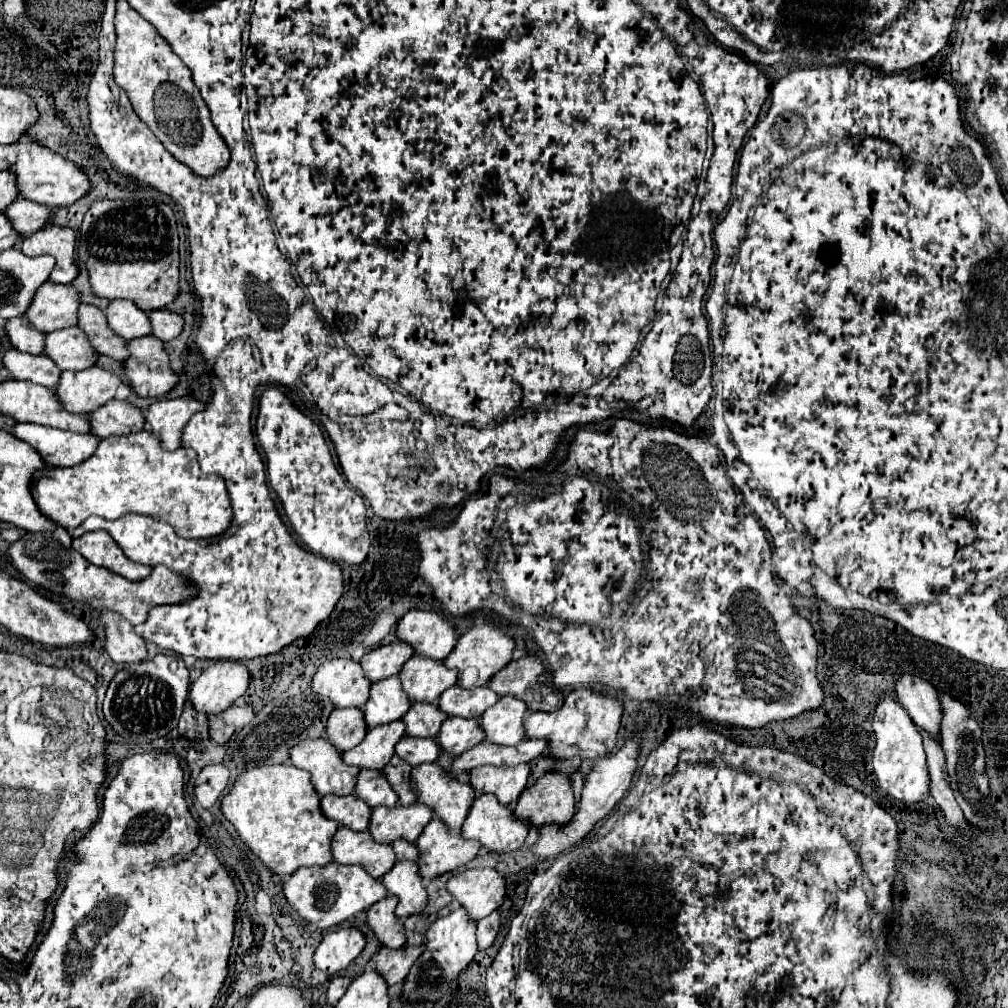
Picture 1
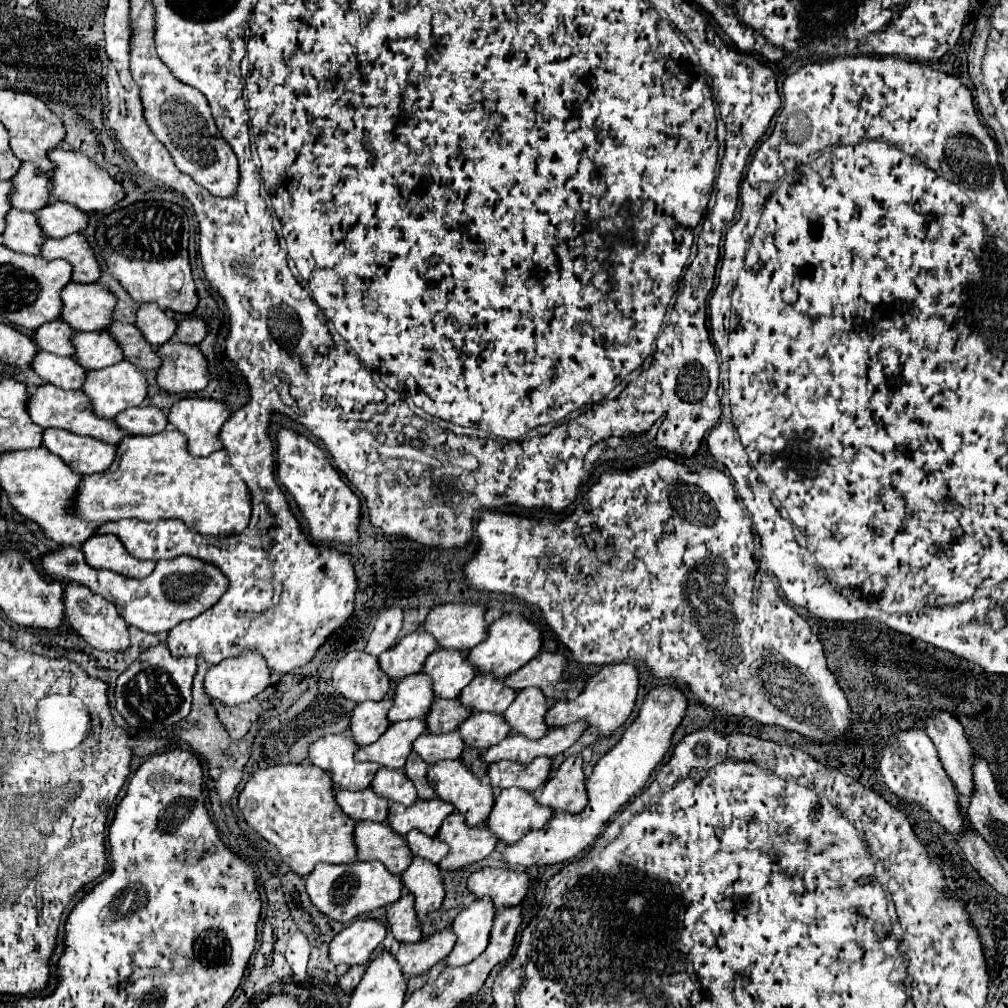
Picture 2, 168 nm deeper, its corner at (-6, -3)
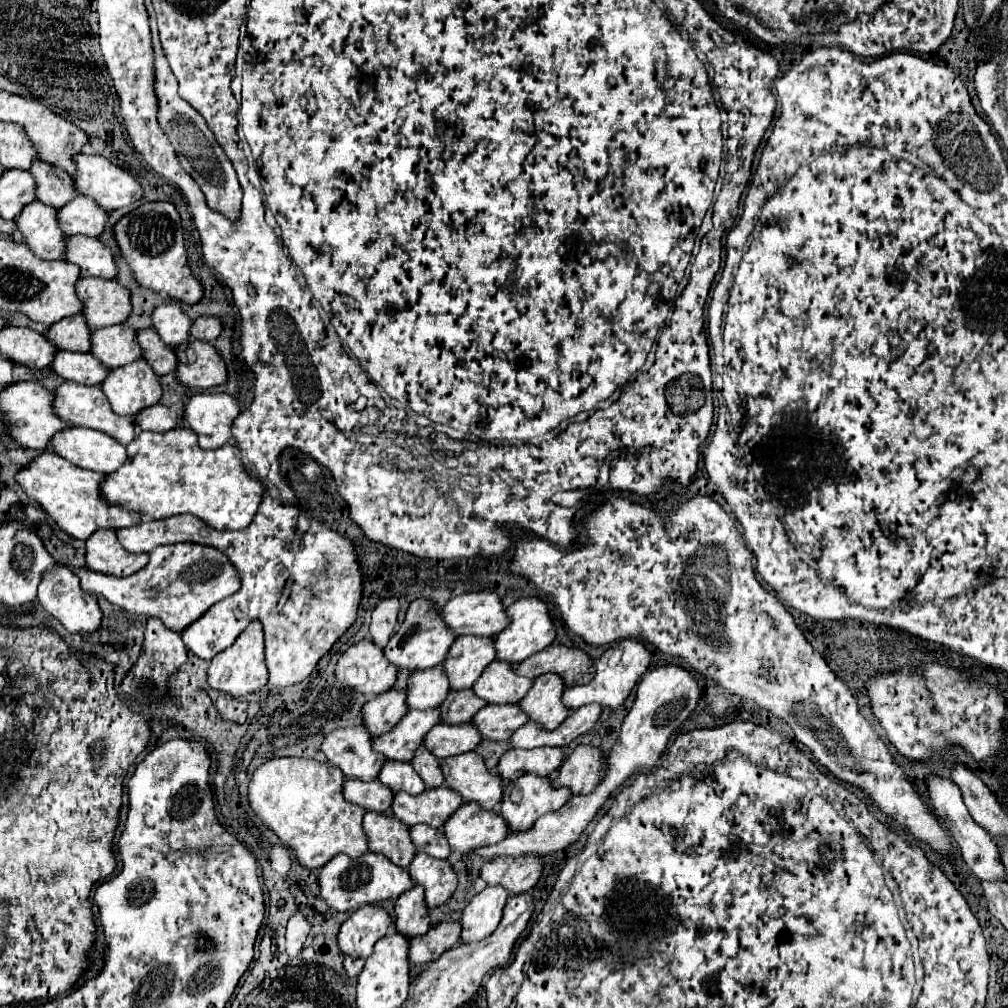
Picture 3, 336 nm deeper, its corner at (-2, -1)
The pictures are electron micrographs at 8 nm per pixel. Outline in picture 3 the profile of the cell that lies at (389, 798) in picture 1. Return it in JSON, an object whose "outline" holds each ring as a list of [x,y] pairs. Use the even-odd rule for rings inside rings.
{"outline":[[[388,760],[384,764],[384,768],[380,770],[378,776],[380,782],[384,782],[388,788],[392,788],[394,792],[408,792],[408,794],[420,794],[426,790],[424,780],[416,774],[416,770],[412,768],[410,762],[398,762],[398,760]]]}

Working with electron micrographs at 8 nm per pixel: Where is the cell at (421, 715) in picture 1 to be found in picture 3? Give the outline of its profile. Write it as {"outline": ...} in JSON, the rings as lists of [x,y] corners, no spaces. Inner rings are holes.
{"outline":[[[452,690],[442,702],[442,722],[446,724],[466,724],[486,702],[478,698],[472,690]]]}

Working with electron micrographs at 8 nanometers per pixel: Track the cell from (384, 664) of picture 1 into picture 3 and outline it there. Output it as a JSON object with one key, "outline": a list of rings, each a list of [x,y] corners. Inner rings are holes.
{"outline":[[[416,598],[410,602],[406,618],[398,632],[390,638],[388,646],[384,648],[386,658],[398,666],[398,668],[408,668],[408,670],[420,670],[420,668],[434,668],[436,664],[442,664],[452,642],[456,636],[448,626],[444,626],[444,620],[440,618],[440,610],[434,606],[430,598]]]}

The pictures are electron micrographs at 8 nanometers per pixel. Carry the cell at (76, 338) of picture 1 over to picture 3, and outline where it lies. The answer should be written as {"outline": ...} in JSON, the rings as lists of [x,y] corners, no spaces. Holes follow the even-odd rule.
{"outline":[[[114,324],[92,332],[92,354],[102,360],[108,368],[120,368],[128,362],[142,358],[142,348],[132,326]]]}

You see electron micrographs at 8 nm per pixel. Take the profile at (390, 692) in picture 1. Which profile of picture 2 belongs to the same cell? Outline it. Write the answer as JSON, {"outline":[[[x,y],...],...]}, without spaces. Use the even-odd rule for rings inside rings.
{"outline":[[[418,672],[412,676],[406,676],[400,680],[400,684],[394,688],[392,696],[392,708],[388,710],[388,722],[400,722],[410,718],[424,718],[430,710],[430,704],[434,700],[432,692],[432,680]]]}

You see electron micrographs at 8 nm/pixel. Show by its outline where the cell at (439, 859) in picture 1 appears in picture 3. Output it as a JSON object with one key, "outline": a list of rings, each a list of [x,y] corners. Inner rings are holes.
{"outline":[[[476,802],[462,804],[444,824],[446,838],[454,852],[470,852],[478,846],[500,842],[508,836],[508,826],[496,810],[480,810]]]}

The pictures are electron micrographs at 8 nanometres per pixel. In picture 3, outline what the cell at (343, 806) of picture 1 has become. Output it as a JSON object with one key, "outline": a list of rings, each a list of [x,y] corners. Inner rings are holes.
{"outline":[[[350,778],[344,784],[344,798],[352,804],[364,806],[366,810],[384,812],[390,808],[394,792],[388,786],[384,786],[380,780],[360,782],[358,778]]]}

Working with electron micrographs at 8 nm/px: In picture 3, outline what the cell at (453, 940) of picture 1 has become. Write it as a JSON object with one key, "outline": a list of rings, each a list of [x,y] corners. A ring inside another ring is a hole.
{"outline":[[[486,886],[462,914],[462,942],[480,942],[500,924],[508,892],[502,886]]]}

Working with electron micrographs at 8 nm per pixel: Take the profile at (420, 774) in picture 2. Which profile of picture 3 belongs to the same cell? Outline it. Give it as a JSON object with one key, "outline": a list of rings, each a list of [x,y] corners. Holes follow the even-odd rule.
{"outline":[[[420,746],[416,750],[412,766],[422,776],[422,780],[426,782],[426,788],[438,788],[438,786],[442,786],[444,776],[440,774],[440,760],[432,752],[424,750],[424,746]]]}

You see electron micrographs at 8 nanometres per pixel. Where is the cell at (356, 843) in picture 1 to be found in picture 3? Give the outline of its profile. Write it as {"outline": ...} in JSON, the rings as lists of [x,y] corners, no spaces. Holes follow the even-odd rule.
{"outline":[[[366,812],[364,832],[372,852],[380,852],[396,866],[408,868],[416,856],[416,846],[410,840],[410,828],[398,818],[390,818],[376,812]]]}

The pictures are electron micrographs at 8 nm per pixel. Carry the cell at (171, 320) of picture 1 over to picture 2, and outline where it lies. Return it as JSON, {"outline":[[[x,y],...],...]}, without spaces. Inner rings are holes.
{"outline":[[[188,316],[184,320],[178,322],[176,326],[176,340],[178,342],[184,342],[184,344],[190,344],[190,346],[196,346],[204,340],[206,336],[206,324],[202,318],[198,316]]]}

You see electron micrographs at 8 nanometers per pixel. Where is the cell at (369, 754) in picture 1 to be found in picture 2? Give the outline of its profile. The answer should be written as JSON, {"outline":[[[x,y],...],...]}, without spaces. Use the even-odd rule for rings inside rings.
{"outline":[[[420,718],[390,724],[380,740],[376,740],[370,746],[362,746],[356,752],[356,760],[358,762],[376,762],[380,766],[398,770],[404,766],[412,750],[412,742],[422,732],[426,732],[426,722]]]}

